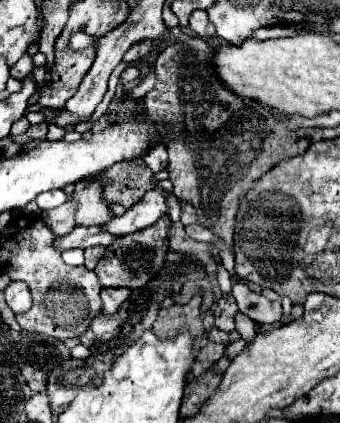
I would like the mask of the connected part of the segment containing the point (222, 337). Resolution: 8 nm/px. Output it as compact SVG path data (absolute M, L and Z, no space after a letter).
M214 327L208 335L208 340L215 343L230 344L239 339L239 334L236 330L233 332L223 332L218 328Z

